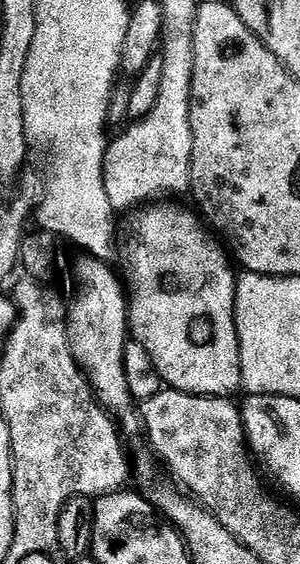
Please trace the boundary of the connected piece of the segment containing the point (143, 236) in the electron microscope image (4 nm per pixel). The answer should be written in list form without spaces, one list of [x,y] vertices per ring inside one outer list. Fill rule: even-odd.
[[[150,205],[139,210],[133,216],[134,224],[126,235],[126,244],[120,247],[120,275],[128,296],[129,334],[133,342],[148,349],[148,357],[152,357],[152,365],[156,365],[167,388],[189,395],[233,396],[233,391],[237,392],[242,385],[242,362],[234,320],[236,271],[230,268],[231,256],[217,238],[206,236],[207,228],[193,210],[166,206],[170,205]]]

